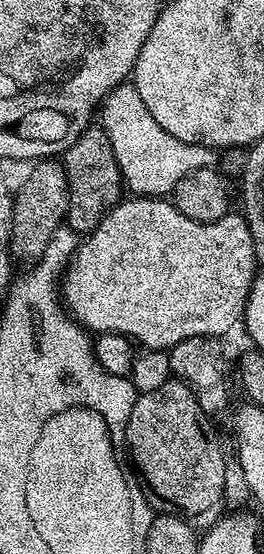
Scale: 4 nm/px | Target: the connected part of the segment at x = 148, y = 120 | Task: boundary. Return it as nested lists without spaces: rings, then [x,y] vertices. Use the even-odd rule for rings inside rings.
[[[122,84],[108,94],[99,107],[99,125],[107,132],[115,160],[121,169],[124,185],[137,192],[140,186],[150,186],[157,196],[172,195],[173,189],[191,172],[204,166],[212,167],[214,151],[207,146],[183,143],[155,122],[132,84]]]

